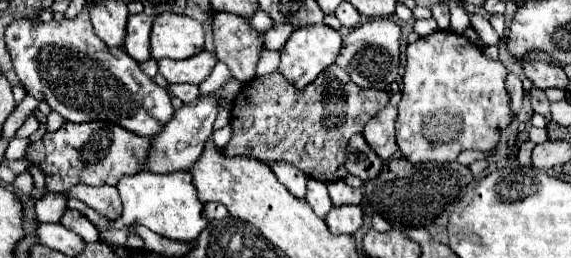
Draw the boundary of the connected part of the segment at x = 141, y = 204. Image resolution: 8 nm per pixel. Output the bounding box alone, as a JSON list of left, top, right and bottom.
[67,170,208,242]

